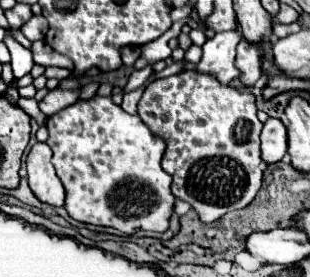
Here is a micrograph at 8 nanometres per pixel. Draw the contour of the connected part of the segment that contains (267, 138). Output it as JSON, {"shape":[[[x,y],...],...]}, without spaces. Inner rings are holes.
{"shape":[[[268,117],[262,129],[262,159],[266,163],[276,163],[286,153],[286,127],[280,119]]]}

